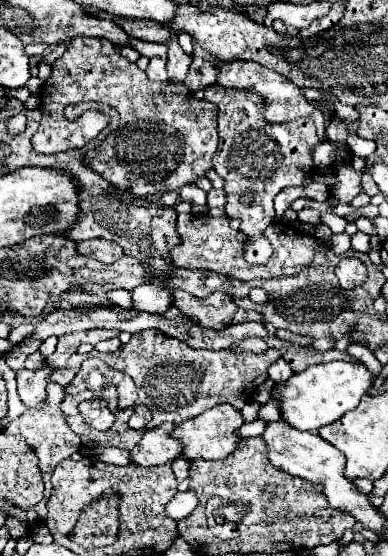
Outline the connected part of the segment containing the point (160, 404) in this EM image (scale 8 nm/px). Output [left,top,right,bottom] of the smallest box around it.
[61,330,281,450]

